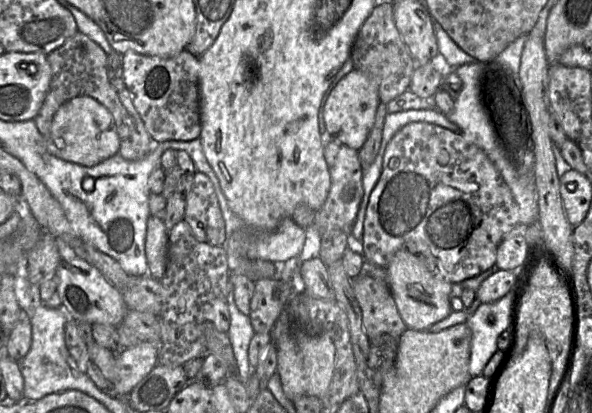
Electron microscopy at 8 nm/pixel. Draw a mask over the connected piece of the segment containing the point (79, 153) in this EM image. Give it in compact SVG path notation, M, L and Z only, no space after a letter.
M79 95L63 103L53 116L50 131L44 138L46 150L53 156L80 164L82 166L94 166L117 154L120 147L118 134L115 130L111 113L92 97Z

